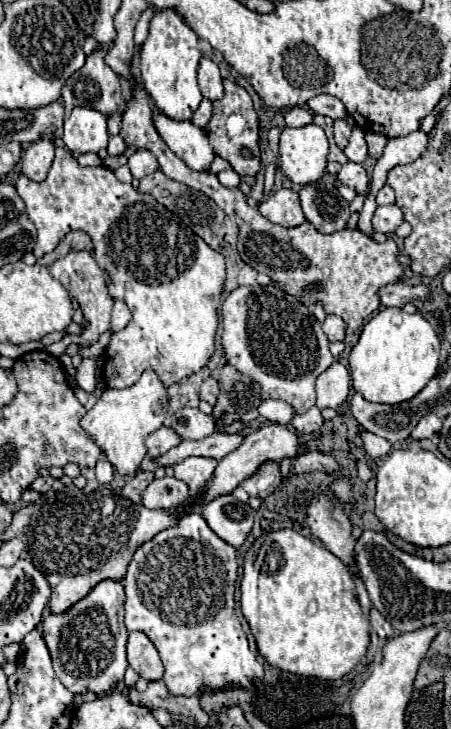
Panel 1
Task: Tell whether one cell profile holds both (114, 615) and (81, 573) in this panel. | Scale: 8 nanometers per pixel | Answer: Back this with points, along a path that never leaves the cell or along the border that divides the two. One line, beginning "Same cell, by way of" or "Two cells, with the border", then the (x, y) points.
Two cells, with the border (52, 613), (62, 614), (62, 612), (66, 612), (70, 606), (74, 606), (78, 600), (84, 598), (98, 582), (107, 579), (123, 580)

